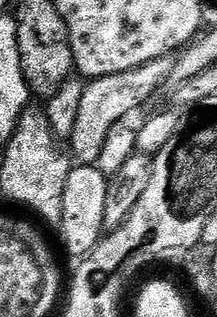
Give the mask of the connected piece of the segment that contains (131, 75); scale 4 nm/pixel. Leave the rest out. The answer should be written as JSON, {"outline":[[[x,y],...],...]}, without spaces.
{"outline":[[[175,54],[163,55],[154,61],[146,61],[146,65],[141,67],[126,69],[126,73],[110,73],[106,77],[87,80],[82,101],[78,105],[74,133],[70,133],[66,141],[71,158],[80,165],[95,165],[98,157],[102,157],[102,144],[106,142],[110,129],[125,122],[131,111],[138,110],[165,80],[171,78],[176,61]]]}

